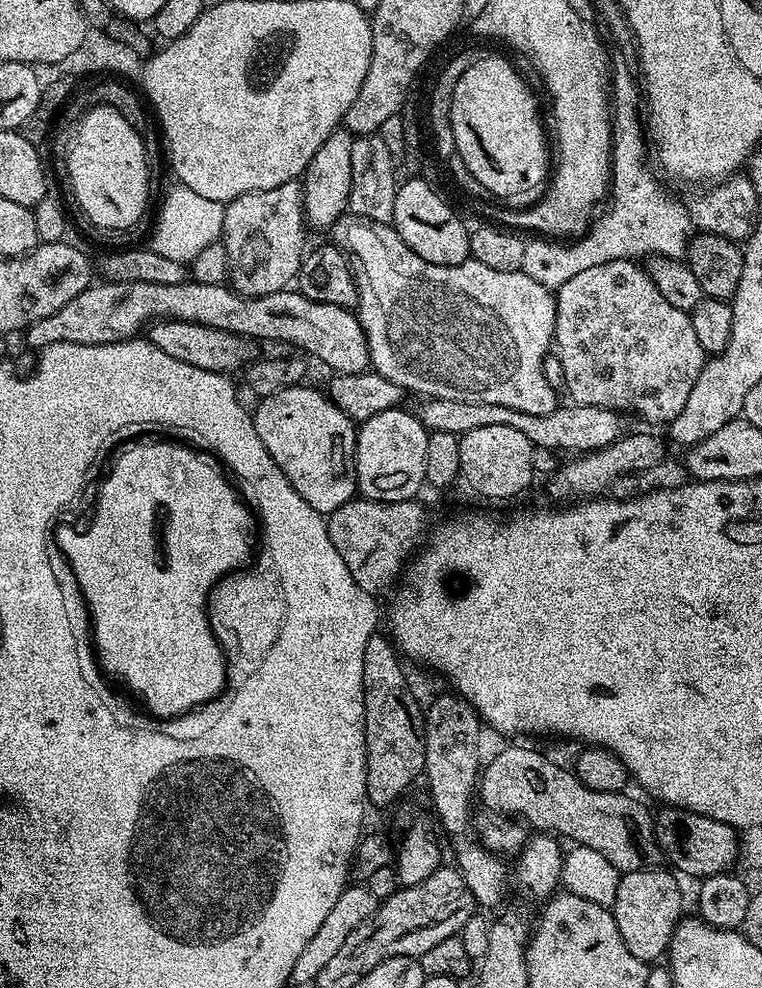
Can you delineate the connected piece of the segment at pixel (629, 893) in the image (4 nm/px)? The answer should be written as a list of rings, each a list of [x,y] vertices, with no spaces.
[[[664,866],[640,868],[637,872],[625,872],[621,875],[618,894],[614,894],[610,911],[618,926],[618,934],[622,934],[622,942],[626,942],[626,950],[630,950],[634,958],[656,962],[652,960],[658,959],[659,956],[661,959],[667,953],[668,943],[672,941],[674,930],[682,919],[680,884],[675,878],[677,879]]]

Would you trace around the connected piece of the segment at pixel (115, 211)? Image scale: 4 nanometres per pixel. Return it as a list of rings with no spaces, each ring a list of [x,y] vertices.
[[[98,104],[87,109],[88,113],[80,120],[80,125],[76,128],[76,137],[72,140],[72,149],[68,152],[68,184],[72,187],[72,196],[76,199],[78,207],[84,211],[84,216],[92,224],[97,224],[100,228],[132,228],[144,216],[144,211],[148,208],[148,156],[144,153],[144,140],[141,133],[122,114],[118,114],[116,108],[108,108],[104,104]]]

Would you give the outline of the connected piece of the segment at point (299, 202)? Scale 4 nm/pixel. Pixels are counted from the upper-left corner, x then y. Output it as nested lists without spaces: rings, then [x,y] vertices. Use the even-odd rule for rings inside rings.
[[[291,180],[274,190],[254,190],[224,204],[224,231],[222,243],[228,255],[228,274],[233,292],[249,298],[265,296],[285,291],[300,273],[300,263],[304,261],[304,189],[300,180]]]

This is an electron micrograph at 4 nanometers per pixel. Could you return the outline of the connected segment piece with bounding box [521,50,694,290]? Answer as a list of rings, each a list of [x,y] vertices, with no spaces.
[[[618,50],[613,51],[610,56],[610,96],[612,105],[612,129],[613,129],[613,139],[612,139],[612,182],[610,185],[610,201],[608,207],[610,208],[603,214],[603,212],[592,222],[588,231],[583,233],[580,239],[573,242],[557,242],[554,240],[549,240],[546,238],[534,238],[526,242],[526,251],[523,255],[522,268],[521,271],[527,274],[528,277],[532,278],[536,282],[541,282],[547,288],[553,290],[560,288],[565,285],[566,282],[570,281],[577,274],[582,274],[585,270],[590,270],[591,267],[602,266],[605,262],[625,260],[633,258],[646,258],[648,256],[664,256],[670,257],[672,259],[683,259],[687,255],[688,241],[691,239],[694,225],[691,220],[691,216],[688,213],[687,207],[682,203],[676,202],[659,184],[655,176],[652,174],[651,170],[648,168],[646,160],[646,150],[648,151],[648,144],[646,141],[646,134],[644,131],[644,124],[642,121],[642,96],[640,93],[640,88],[638,85],[637,77],[635,73],[630,70],[631,65],[629,60],[624,54]]]

